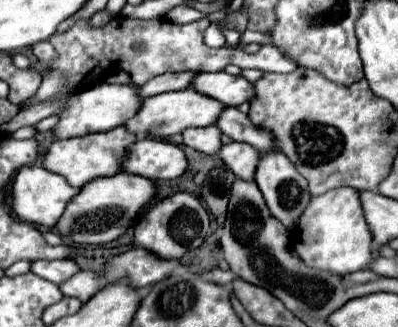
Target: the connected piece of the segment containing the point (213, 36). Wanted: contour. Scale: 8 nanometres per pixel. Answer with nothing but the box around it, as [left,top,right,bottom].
[203,23,225,47]

